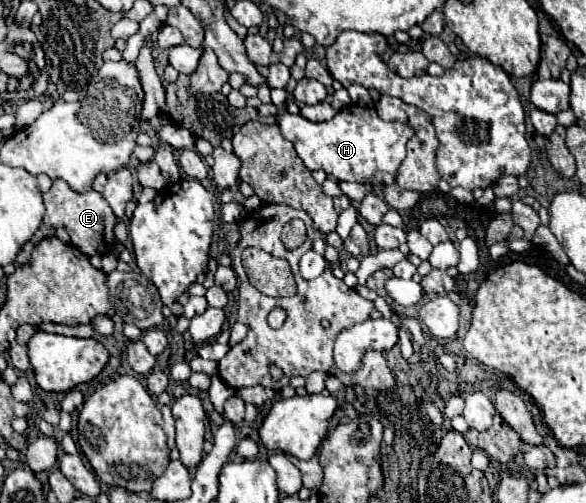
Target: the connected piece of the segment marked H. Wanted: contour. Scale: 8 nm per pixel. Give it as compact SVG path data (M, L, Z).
M346 106L328 122L310 122L300 114L278 114L278 126L288 138L308 170L324 170L336 180L362 184L390 184L394 172L406 156L406 142L412 134L410 126L402 122L384 122L376 110L362 106Z

